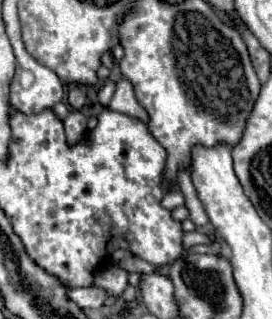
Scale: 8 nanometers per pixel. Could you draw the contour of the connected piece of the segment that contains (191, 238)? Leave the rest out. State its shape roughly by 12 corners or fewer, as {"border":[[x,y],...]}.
{"border":[[198,231],[184,235],[184,247],[212,245],[212,239]]}

